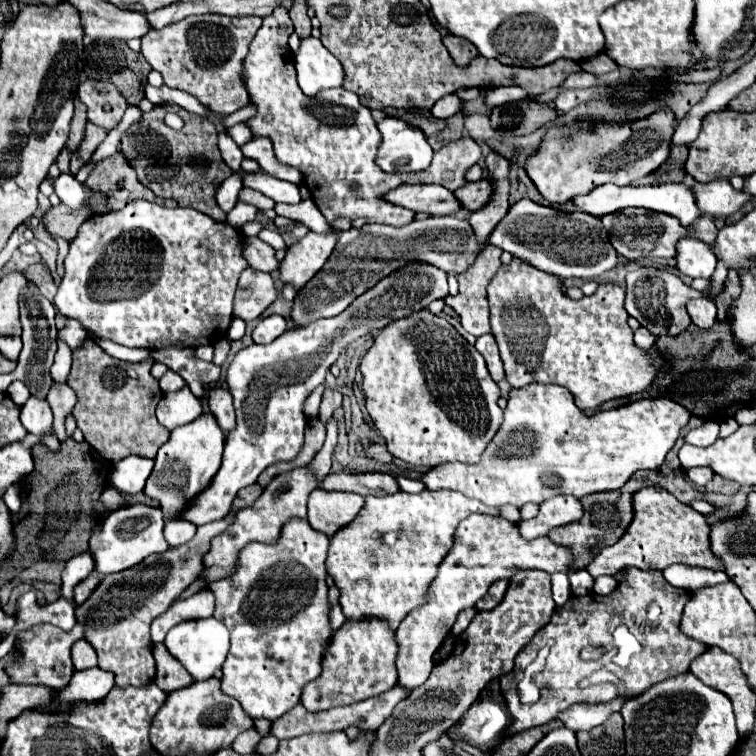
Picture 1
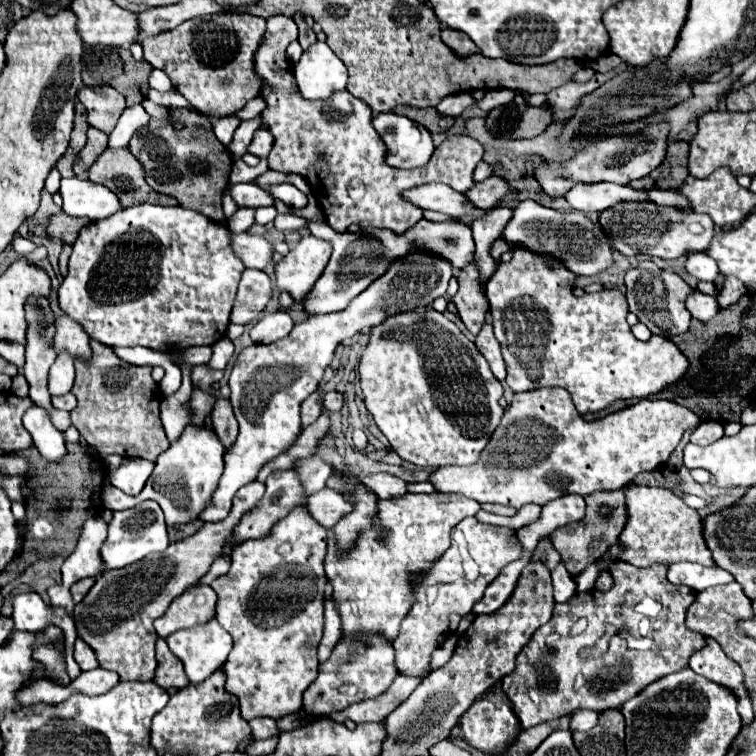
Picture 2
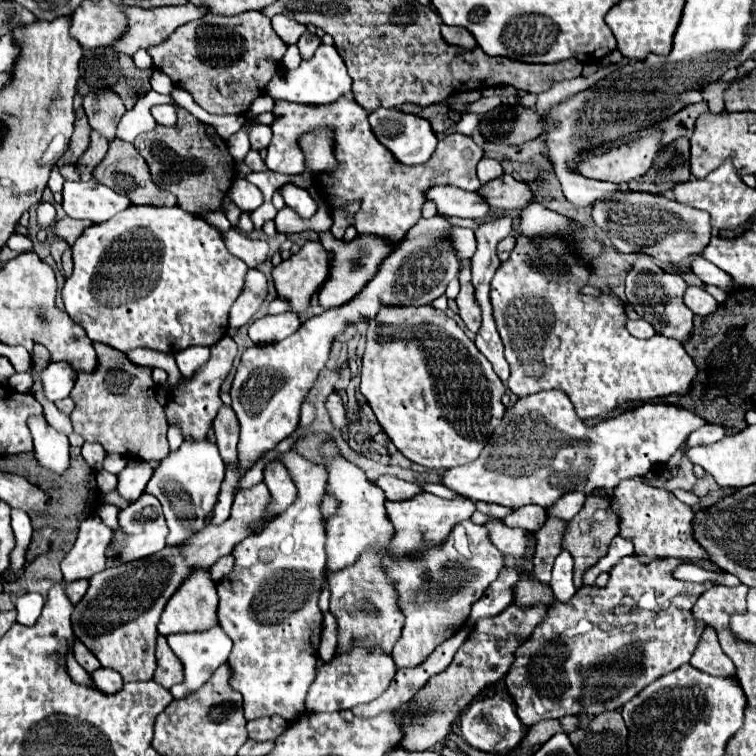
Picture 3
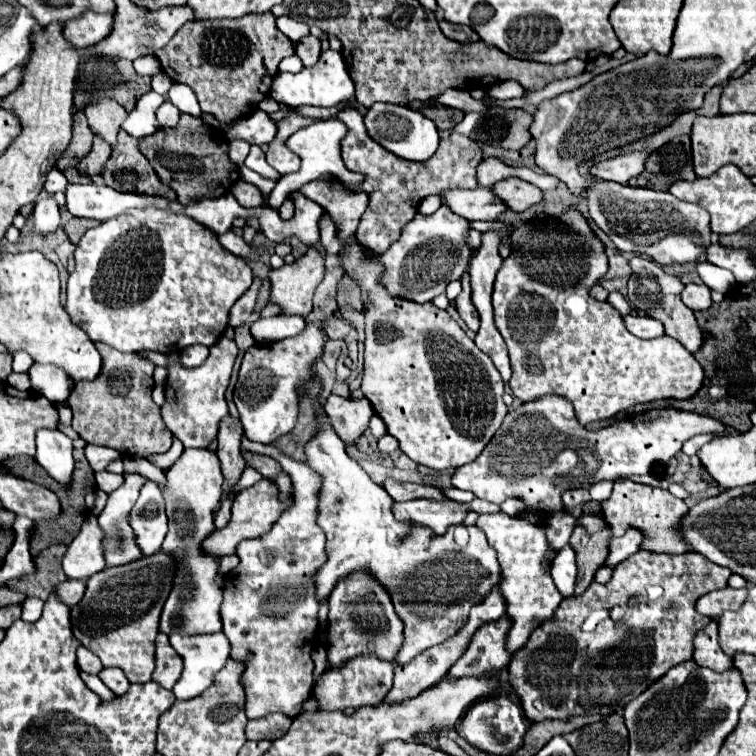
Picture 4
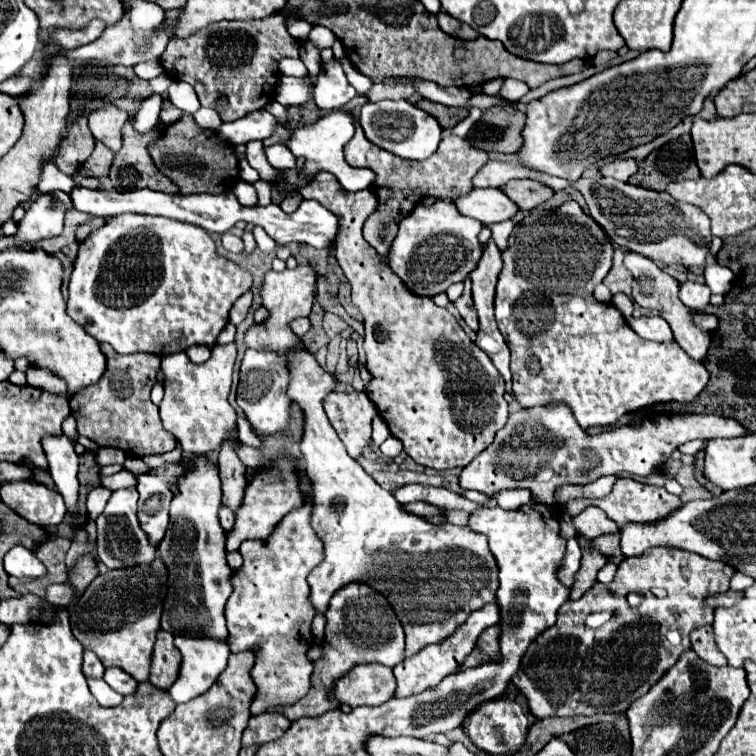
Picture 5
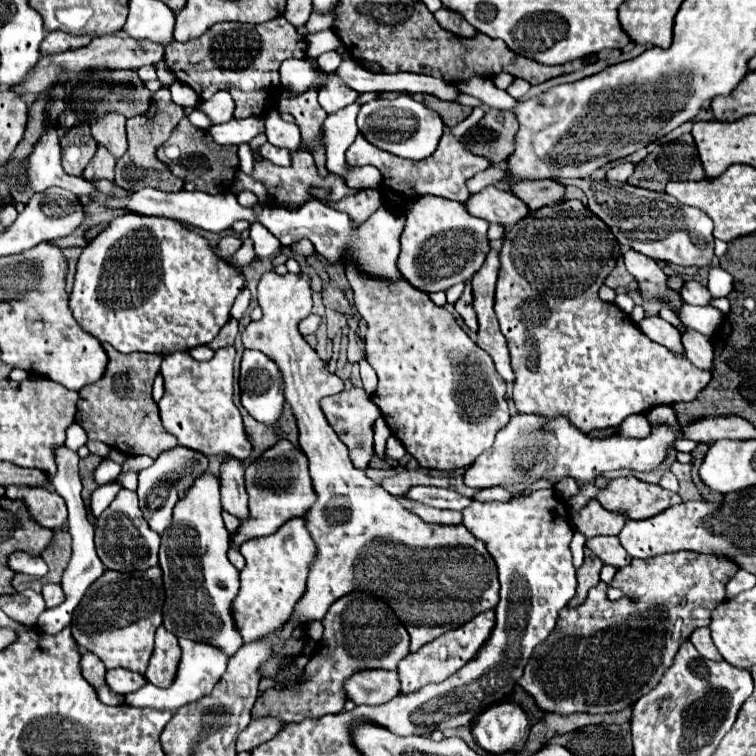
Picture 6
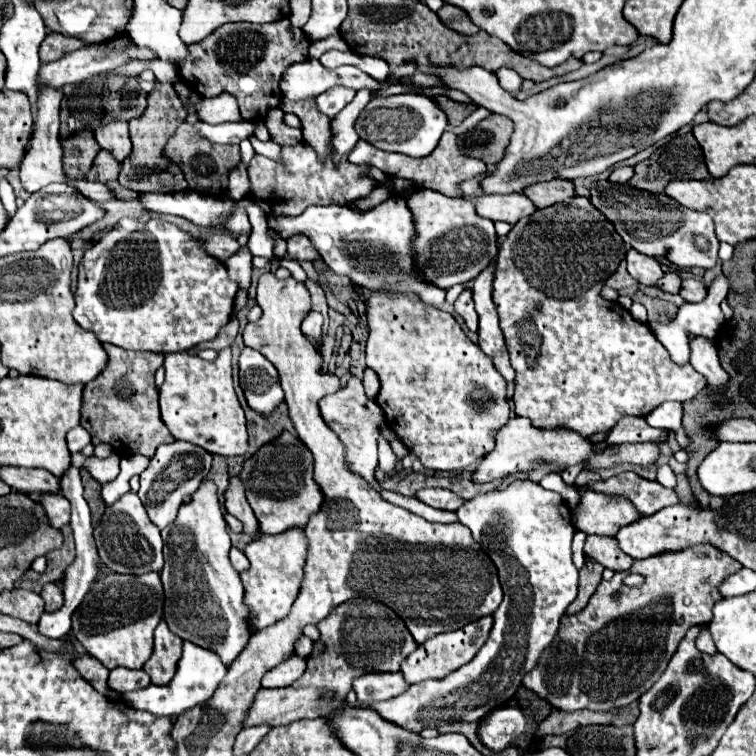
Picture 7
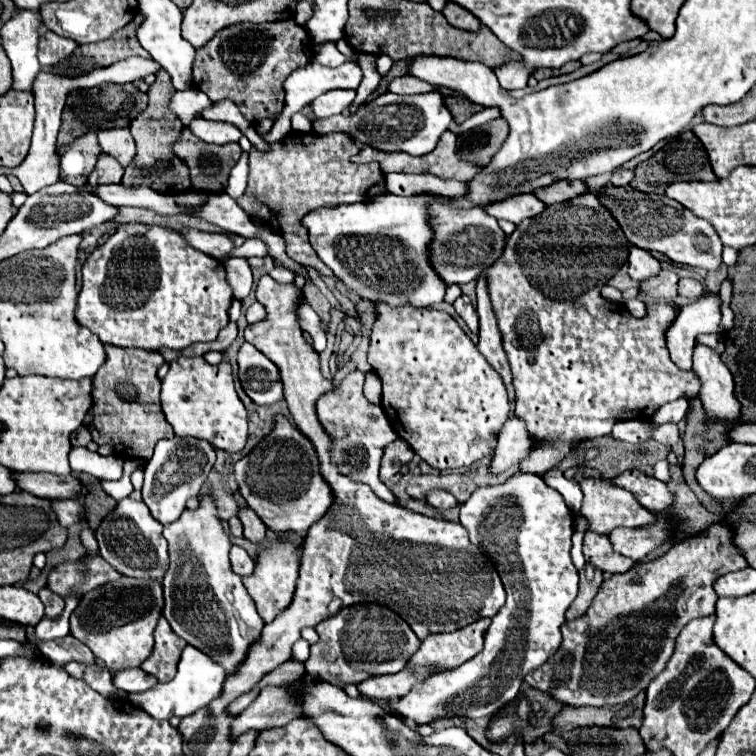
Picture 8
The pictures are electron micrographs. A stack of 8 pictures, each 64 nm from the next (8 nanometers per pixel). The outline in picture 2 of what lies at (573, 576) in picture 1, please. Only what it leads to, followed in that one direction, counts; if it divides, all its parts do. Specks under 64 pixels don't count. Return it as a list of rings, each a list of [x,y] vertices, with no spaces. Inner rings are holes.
[[[596,562],[590,564],[584,572],[580,572],[580,576],[574,578],[578,592],[588,592],[588,590],[592,590],[592,588],[594,588],[594,582],[596,582],[596,578],[598,578],[598,574],[600,574],[600,568],[598,568]]]

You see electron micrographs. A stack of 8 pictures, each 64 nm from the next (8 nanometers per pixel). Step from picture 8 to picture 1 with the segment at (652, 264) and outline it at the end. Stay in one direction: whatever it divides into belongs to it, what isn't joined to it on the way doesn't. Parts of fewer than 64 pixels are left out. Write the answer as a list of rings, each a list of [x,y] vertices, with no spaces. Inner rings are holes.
[[[636,268],[626,276],[626,312],[636,318],[644,328],[648,328],[654,336],[676,336],[684,332],[690,324],[690,316],[686,312],[686,302],[690,298],[698,298],[700,292],[684,284],[676,274],[658,268]]]

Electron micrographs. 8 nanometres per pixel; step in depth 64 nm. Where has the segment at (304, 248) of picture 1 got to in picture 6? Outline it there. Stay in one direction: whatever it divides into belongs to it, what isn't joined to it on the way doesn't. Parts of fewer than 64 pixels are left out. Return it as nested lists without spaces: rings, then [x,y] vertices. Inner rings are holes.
[[[274,270],[266,272],[258,284],[258,302],[260,302],[264,316],[262,320],[250,322],[246,326],[242,340],[246,348],[264,352],[282,370],[284,396],[286,396],[286,402],[292,406],[294,416],[298,420],[300,448],[308,458],[310,478],[312,478],[312,486],[316,492],[316,504],[312,504],[312,508],[306,514],[306,526],[312,538],[316,540],[318,556],[314,564],[310,566],[306,594],[296,606],[296,616],[300,616],[300,622],[322,620],[334,600],[338,600],[340,596],[346,596],[352,590],[364,590],[384,600],[396,612],[396,616],[400,618],[400,622],[410,634],[410,652],[416,652],[418,648],[436,640],[444,632],[466,624],[476,614],[496,608],[498,590],[500,590],[498,570],[496,570],[496,562],[486,550],[486,544],[474,538],[472,532],[462,524],[458,526],[428,524],[420,516],[402,508],[402,504],[396,502],[392,494],[388,494],[380,484],[370,480],[362,470],[354,468],[352,460],[348,458],[348,450],[344,442],[338,438],[338,434],[328,424],[320,408],[320,398],[342,392],[344,382],[336,374],[328,372],[326,364],[318,358],[318,354],[308,346],[308,342],[298,332],[298,322],[306,318],[312,310],[310,276],[304,272],[300,274],[288,272],[284,276],[276,274]]]

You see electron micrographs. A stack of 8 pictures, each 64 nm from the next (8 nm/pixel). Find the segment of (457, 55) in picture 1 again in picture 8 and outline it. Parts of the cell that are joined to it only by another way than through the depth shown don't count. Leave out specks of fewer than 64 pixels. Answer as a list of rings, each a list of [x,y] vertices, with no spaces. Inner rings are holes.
[[[448,2],[442,10],[444,18],[448,20],[448,24],[452,24],[454,28],[460,28],[460,30],[468,30],[468,32],[478,32],[480,30],[480,22],[470,14],[466,12],[466,8],[454,4],[454,2]]]

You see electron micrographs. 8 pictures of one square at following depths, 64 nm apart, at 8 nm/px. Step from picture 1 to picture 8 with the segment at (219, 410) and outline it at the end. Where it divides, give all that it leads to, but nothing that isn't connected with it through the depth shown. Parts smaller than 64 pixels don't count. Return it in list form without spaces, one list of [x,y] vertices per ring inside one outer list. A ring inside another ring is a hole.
[[[242,506],[238,508],[238,518],[244,526],[244,536],[254,542],[254,544],[262,544],[266,540],[266,526],[262,524],[262,520],[256,516],[256,512],[252,512],[250,508]]]

